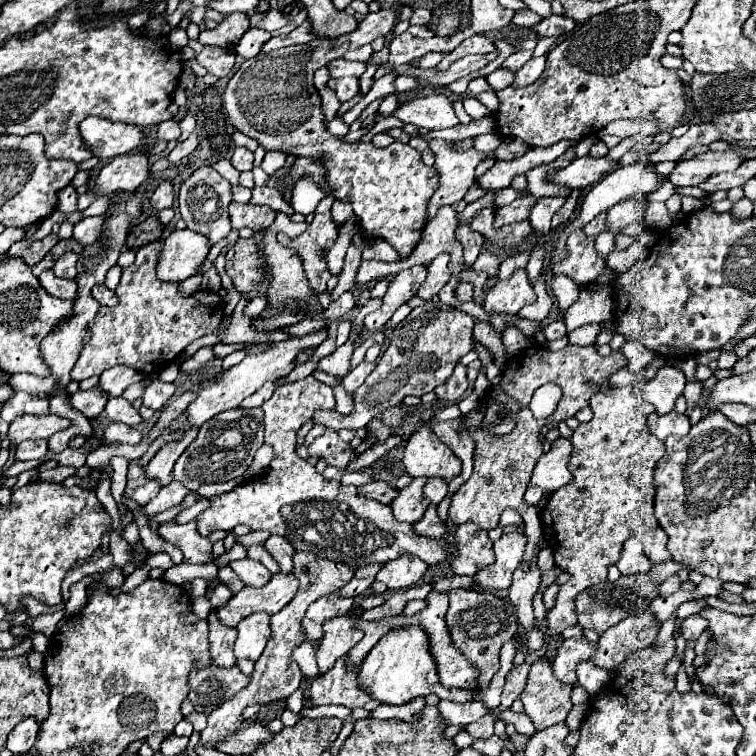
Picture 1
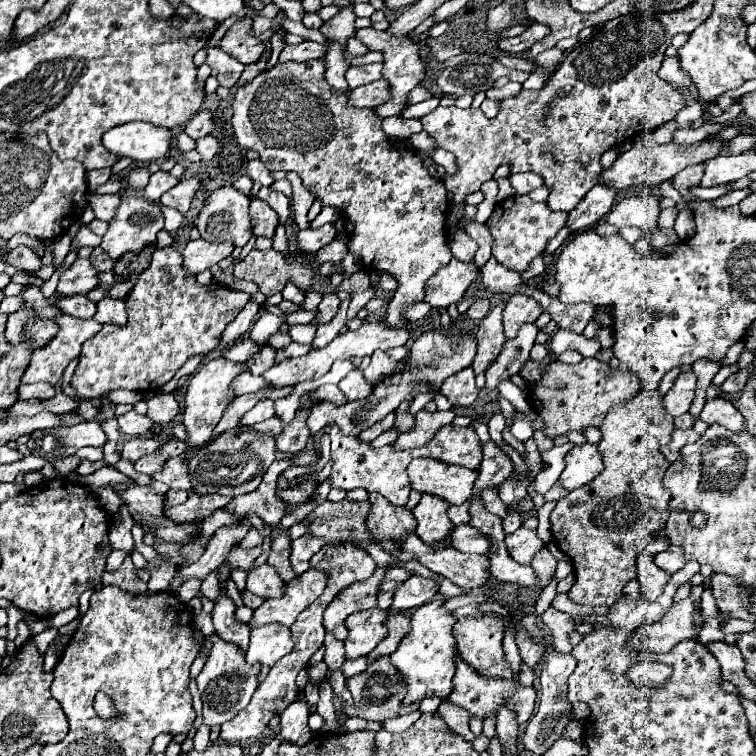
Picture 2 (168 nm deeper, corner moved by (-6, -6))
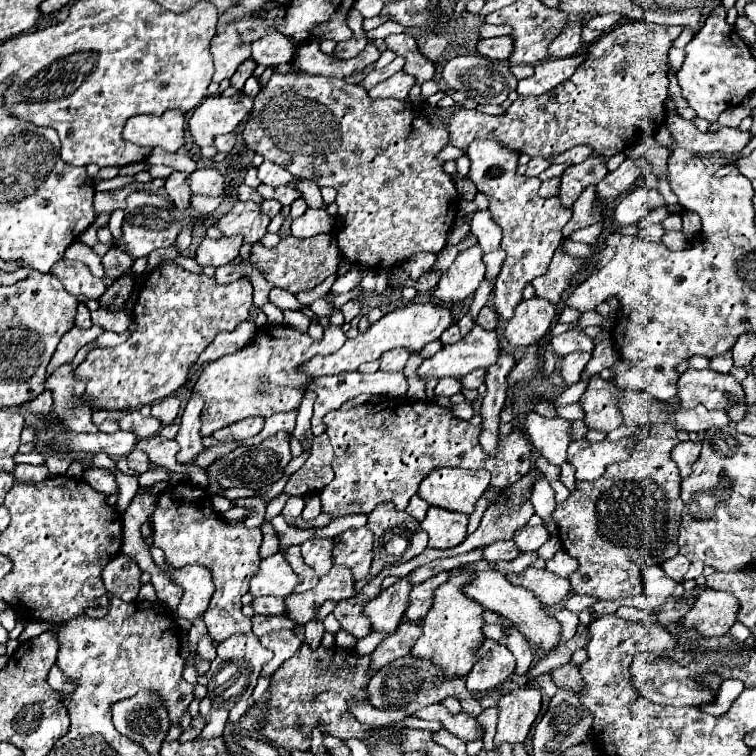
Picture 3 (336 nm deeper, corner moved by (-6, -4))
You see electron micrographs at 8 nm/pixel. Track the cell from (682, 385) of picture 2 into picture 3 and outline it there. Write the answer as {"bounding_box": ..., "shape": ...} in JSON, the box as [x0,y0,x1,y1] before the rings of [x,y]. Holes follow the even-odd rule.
{"bounding_box":[678,368,744,412],"shape":[[[688,368],[678,380],[678,398],[686,408],[704,404],[708,410],[728,412],[732,406],[742,404],[744,390],[730,374],[720,374],[710,368]]]}

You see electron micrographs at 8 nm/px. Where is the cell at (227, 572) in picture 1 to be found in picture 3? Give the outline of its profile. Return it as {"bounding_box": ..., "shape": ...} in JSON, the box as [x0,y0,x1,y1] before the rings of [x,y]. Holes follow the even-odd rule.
{"bounding_box":[252,596,286,616],"shape":[[[274,596],[256,598],[252,602],[252,608],[256,614],[264,614],[264,616],[284,616],[286,614],[284,598],[274,598]]]}

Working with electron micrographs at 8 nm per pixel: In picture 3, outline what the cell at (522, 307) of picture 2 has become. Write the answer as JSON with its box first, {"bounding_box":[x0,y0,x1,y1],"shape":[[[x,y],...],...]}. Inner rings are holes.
{"bounding_box":[504,296,556,348],"shape":[[[538,296],[532,300],[522,300],[506,326],[504,336],[516,348],[538,344],[552,326],[554,318],[556,308],[548,300]]]}

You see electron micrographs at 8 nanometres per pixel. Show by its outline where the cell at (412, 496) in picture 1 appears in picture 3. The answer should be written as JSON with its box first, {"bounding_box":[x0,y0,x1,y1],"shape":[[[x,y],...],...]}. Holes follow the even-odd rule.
{"bounding_box":[422,508,468,550],"shape":[[[430,508],[426,520],[422,522],[422,528],[428,532],[428,548],[446,550],[452,546],[458,546],[466,538],[466,526],[468,516],[442,510],[442,508]]]}

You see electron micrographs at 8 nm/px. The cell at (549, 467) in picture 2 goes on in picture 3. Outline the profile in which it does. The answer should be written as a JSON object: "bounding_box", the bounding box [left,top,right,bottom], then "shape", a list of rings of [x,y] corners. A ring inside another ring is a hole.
{"bounding_box":[524,412,572,466],"shape":[[[530,412],[524,422],[526,436],[534,448],[554,466],[566,462],[566,450],[572,442],[572,422],[556,418],[544,418],[536,412]]]}

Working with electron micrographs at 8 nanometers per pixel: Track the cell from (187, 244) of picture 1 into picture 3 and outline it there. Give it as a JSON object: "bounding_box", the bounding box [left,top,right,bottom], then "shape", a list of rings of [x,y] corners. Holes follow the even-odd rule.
{"bounding_box":[196,236,242,266],"shape":[[[234,236],[234,238],[220,238],[220,240],[212,240],[212,238],[204,238],[198,252],[196,252],[196,262],[200,266],[224,266],[228,262],[232,262],[242,246],[242,238]]]}

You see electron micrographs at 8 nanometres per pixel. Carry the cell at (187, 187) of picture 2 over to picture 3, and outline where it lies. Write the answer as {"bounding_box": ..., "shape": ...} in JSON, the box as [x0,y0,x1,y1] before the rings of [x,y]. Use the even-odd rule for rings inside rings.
{"bounding_box":[190,168,224,196],"shape":[[[200,168],[190,174],[190,190],[192,194],[220,196],[224,194],[224,176],[214,168]]]}

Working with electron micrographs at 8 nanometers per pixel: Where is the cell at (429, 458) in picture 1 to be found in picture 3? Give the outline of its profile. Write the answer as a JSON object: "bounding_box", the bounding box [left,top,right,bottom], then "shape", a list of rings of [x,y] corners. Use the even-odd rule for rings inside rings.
{"bounding_box":[418,468,490,514],"shape":[[[438,468],[430,472],[418,490],[418,496],[430,506],[472,514],[478,498],[490,486],[488,470]]]}

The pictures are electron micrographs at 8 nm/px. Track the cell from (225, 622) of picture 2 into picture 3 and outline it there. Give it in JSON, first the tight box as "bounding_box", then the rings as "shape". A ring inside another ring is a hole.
{"bounding_box":[152,482,262,642],"shape":[[[188,482],[172,484],[158,496],[156,510],[152,514],[152,538],[154,546],[164,550],[166,560],[172,568],[198,564],[212,572],[216,592],[212,596],[212,604],[204,614],[204,622],[208,634],[216,642],[222,642],[232,634],[252,632],[250,618],[242,614],[240,598],[248,592],[250,576],[260,566],[258,548],[262,544],[262,530],[246,528],[244,524],[228,524],[210,502],[210,494],[200,486],[190,488]]]}

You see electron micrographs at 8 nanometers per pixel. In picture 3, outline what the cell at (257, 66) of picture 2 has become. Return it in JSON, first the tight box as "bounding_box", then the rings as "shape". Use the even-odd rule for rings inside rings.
{"bounding_box":[188,94,252,146],"shape":[[[242,94],[240,102],[234,102],[234,98],[218,96],[218,98],[206,98],[200,106],[194,110],[194,114],[188,120],[190,132],[198,146],[210,146],[218,134],[228,134],[238,128],[238,124],[250,114],[252,110],[252,98]]]}

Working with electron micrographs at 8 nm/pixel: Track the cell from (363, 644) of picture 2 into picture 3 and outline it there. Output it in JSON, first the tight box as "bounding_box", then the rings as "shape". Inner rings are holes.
{"bounding_box":[364,578,412,636],"shape":[[[402,578],[396,584],[392,584],[388,590],[384,590],[378,598],[366,604],[364,614],[370,618],[374,630],[382,630],[388,636],[394,634],[394,630],[402,622],[406,606],[410,604],[410,598],[408,598],[410,590],[412,590],[412,584],[406,582],[406,578]]]}

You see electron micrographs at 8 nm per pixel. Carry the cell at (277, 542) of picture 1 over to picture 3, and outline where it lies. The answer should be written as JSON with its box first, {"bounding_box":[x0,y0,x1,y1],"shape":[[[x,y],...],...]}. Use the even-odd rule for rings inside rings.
{"bounding_box":[302,538,334,576],"shape":[[[320,538],[320,540],[306,540],[302,546],[302,556],[304,562],[314,568],[314,572],[318,576],[324,576],[330,572],[332,568],[332,550],[334,550],[334,542],[328,538]]]}

